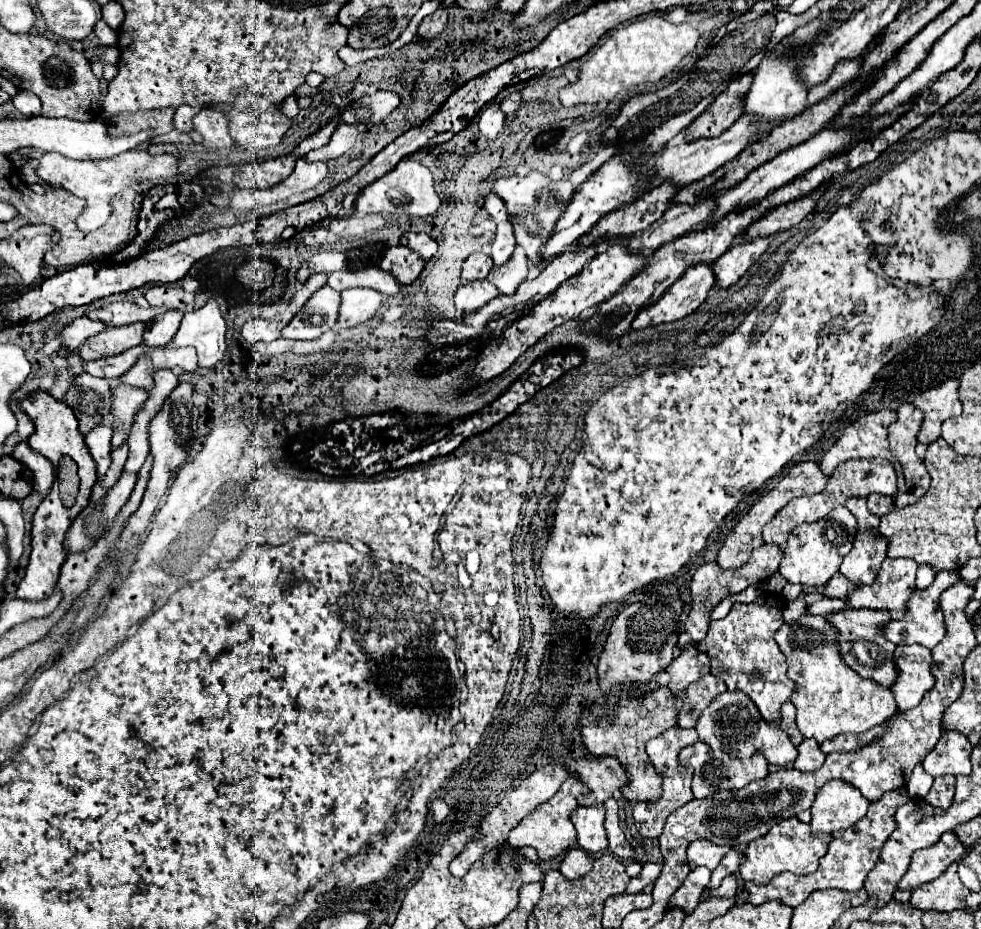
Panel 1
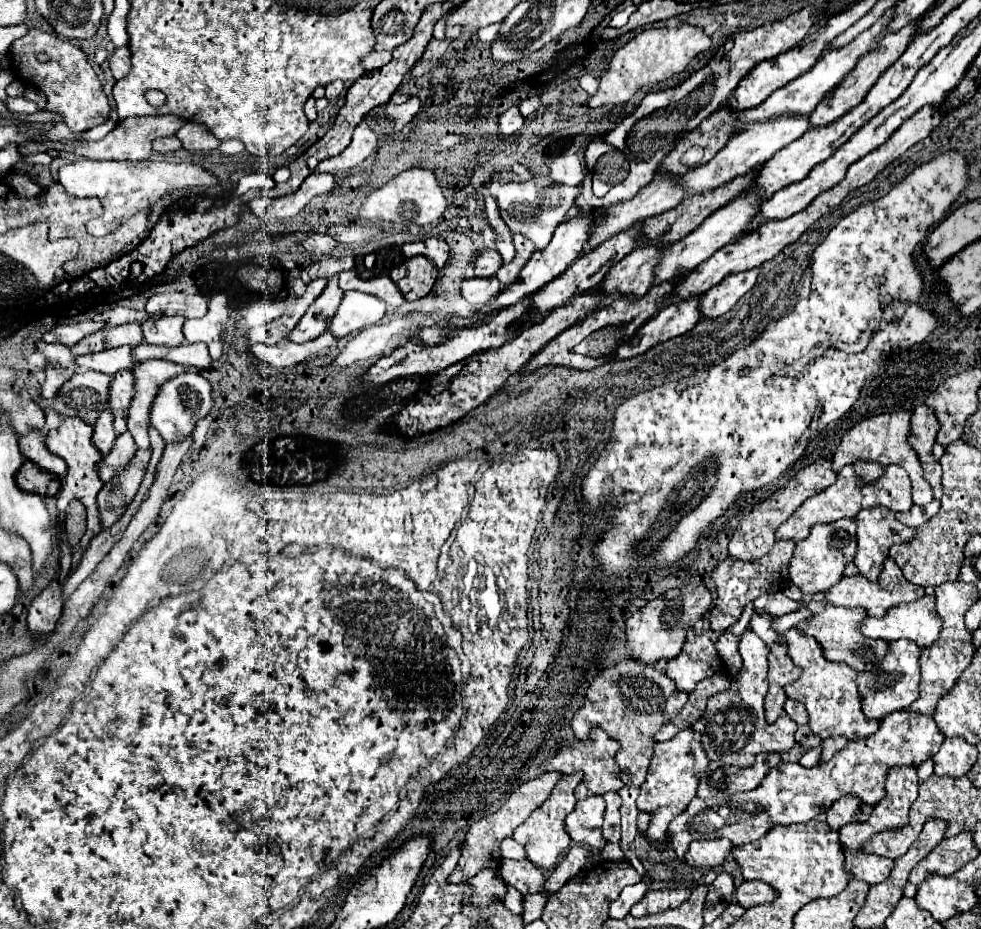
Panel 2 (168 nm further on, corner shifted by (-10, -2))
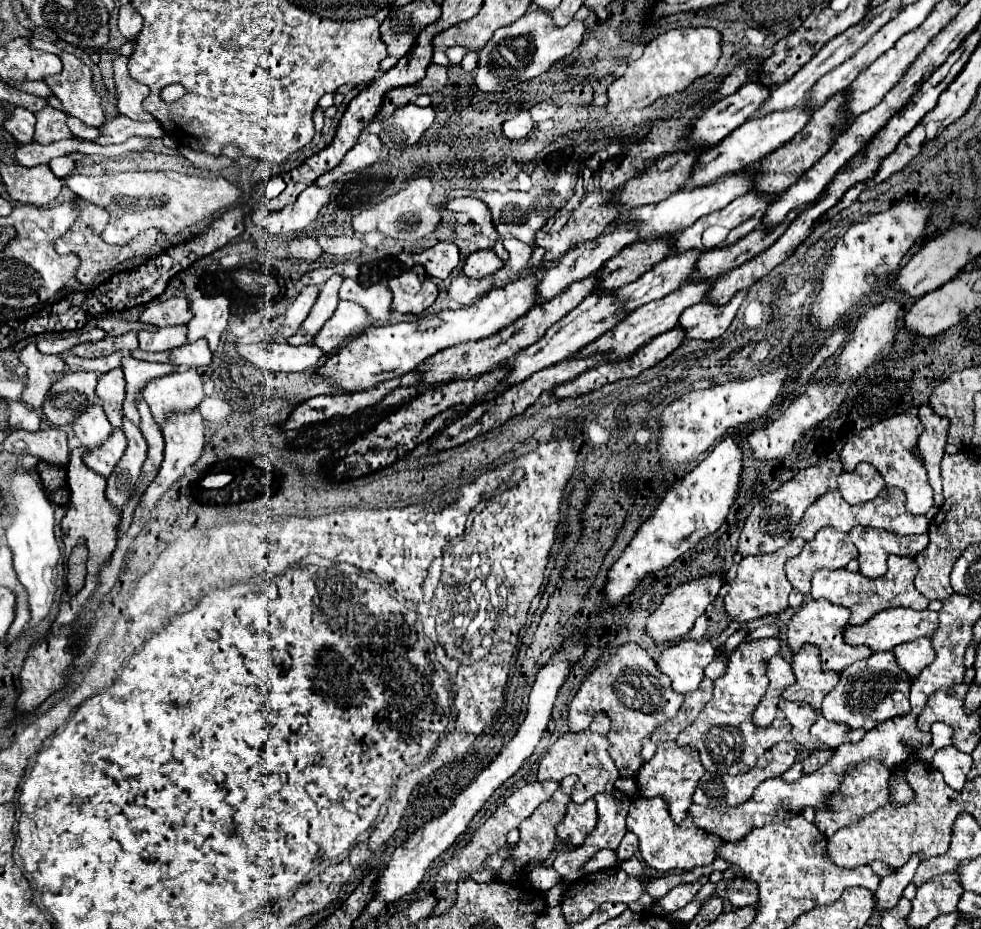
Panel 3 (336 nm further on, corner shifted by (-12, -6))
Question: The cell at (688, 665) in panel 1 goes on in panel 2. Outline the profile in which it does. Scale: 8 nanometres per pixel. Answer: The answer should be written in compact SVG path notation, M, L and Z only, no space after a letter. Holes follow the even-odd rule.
M698 635L686 641L678 657L672 657L666 665L666 675L676 683L680 691L690 691L694 685L714 673L722 671L722 659L714 643L706 635Z

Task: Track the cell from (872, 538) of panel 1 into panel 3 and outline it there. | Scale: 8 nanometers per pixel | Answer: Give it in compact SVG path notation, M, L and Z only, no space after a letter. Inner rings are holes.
M858 525L848 535L860 553L858 555L860 573L868 579L878 579L880 575L886 573L888 555L896 553L914 557L928 545L928 533L900 537L896 533L888 533L886 529L872 529Z

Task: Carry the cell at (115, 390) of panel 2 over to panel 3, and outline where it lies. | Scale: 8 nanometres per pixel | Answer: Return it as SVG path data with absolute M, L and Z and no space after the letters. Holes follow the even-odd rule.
M112 369L98 377L96 395L102 399L102 407L112 423L114 429L120 429L122 425L122 403L126 397L126 381L122 369Z

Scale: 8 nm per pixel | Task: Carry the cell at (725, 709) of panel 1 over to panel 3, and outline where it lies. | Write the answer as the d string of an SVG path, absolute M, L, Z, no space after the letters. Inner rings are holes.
M756 639L756 641L742 641L732 653L728 671L714 681L714 697L706 703L698 719L678 735L678 745L690 745L700 751L700 759L706 771L710 773L746 773L756 765L756 759L766 753L776 743L788 739L790 727L788 721L778 719L770 727L760 729L752 725L752 709L760 703L760 697L768 689L766 665L768 659L778 655L782 641L774 639Z

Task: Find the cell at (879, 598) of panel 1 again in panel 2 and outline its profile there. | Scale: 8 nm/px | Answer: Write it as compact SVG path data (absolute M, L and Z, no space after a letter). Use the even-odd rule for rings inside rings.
M888 557L884 561L884 569L878 577L878 581L868 581L862 575L854 575L854 577L842 577L836 585L832 585L826 593L824 599L830 605L842 605L842 607L864 607L866 613L870 617L882 617L886 615L886 611L898 603L912 603L916 599L920 599L924 595L924 587L918 587L910 581L906 581L906 577L902 575L902 571L898 569L898 565Z

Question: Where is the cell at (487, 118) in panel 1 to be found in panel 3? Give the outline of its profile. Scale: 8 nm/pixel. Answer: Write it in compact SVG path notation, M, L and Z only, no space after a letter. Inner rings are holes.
M520 111L516 117L504 123L504 135L512 141L518 141L518 139L524 139L532 131L532 127L534 127L534 121L530 119L530 115Z

